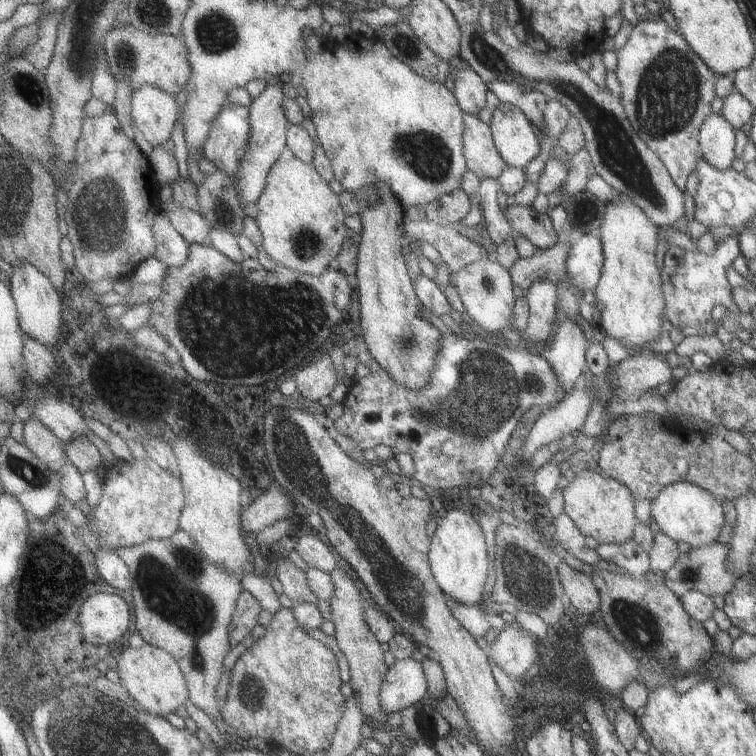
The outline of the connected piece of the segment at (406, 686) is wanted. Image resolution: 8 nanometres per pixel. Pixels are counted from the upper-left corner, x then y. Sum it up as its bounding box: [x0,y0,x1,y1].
[382,657,430,715]

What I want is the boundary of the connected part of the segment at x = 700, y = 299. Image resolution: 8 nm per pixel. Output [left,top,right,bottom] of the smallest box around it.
[661,234,740,337]

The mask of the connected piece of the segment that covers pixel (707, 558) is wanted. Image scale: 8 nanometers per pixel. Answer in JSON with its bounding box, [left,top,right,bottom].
[662,541,735,597]

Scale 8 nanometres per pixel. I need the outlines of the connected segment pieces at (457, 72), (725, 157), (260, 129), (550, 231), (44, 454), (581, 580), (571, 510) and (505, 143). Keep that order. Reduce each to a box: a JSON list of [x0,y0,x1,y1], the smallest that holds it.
[[450,58,488,116],[699,113,736,169],[238,81,292,206],[504,204,557,250],[24,419,69,471],[557,561,599,616],[563,469,637,544],[489,103,540,169]]

